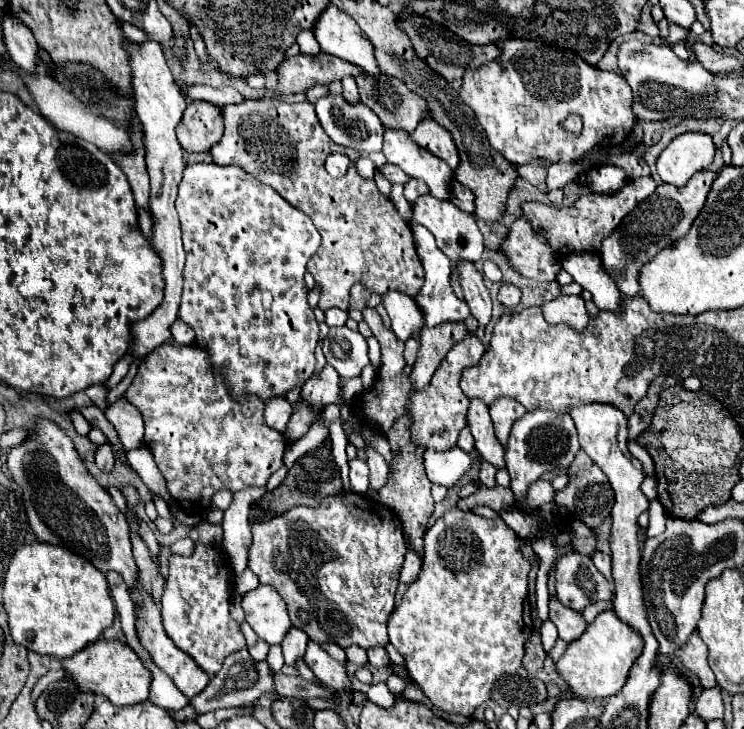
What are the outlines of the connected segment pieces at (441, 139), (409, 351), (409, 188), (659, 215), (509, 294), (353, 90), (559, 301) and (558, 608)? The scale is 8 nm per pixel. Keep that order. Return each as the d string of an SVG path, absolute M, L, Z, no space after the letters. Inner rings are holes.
M423 120L415 132L411 132L411 138L427 148L437 158L445 160L453 170L459 166L459 152L455 152L455 142L451 140L451 134L441 126L435 124L435 120Z
M417 338L407 340L407 342L405 342L405 360L407 360L409 366L415 364L415 356L417 356L417 352L419 352L419 340L417 340Z
M409 178L409 182L405 184L405 198L407 198L407 202L415 202L419 196L423 196L423 194L427 194L429 192L429 188L427 188L427 184L423 184L419 178Z
M701 170L683 188L669 186L669 184L657 186L657 190L649 196L649 202L643 200L633 212L629 212L625 216L625 220L615 228L615 232L603 240L603 246L599 250L603 268L615 278L615 282L623 294L637 296L639 268L645 262L649 262L667 244L683 238L689 232L693 220L697 218L699 210L703 208L703 204L707 200L707 194L711 190L715 176L717 176L717 172L713 172L713 170Z
M501 284L497 298L499 298L499 302L503 306L515 308L519 304L519 300L521 300L521 290L517 286L513 286L513 284Z
M349 78L349 80L343 80L343 98L351 104L357 104L359 102L359 88L357 88L357 82L355 78Z
M559 296L543 306L543 316L549 324L565 324L575 330L583 330L587 326L585 304L581 296Z
M555 594L549 598L549 620L557 626L559 638L563 638L565 642L573 642L585 632L585 622L581 614L571 612L571 608L563 608L563 604L555 600Z

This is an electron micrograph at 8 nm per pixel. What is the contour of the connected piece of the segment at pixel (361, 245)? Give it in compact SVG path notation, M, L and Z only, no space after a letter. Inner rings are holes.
M245 100L243 104L237 106L223 106L223 138L219 144L211 148L213 162L219 166L241 166L249 174L257 176L261 182L269 184L275 188L291 206L297 210L305 212L315 228L321 234L321 246L311 256L307 262L307 270L313 274L315 282L321 286L321 300L319 308L329 310L329 308L349 308L349 290L353 284L363 284L375 294L387 294L391 290L405 292L409 296L417 296L421 286L423 286L423 266L421 260L415 252L415 240L411 234L411 228L407 222L399 216L397 208L393 202L385 200L373 180L363 180L357 170L355 170L355 160L359 154L353 148L343 148L337 144L331 144L331 138L323 132L315 108L309 102L299 102L299 104L287 104L279 100ZM341 152L349 156L351 166L347 174L339 180L331 178L329 172L325 170L325 160L329 154Z

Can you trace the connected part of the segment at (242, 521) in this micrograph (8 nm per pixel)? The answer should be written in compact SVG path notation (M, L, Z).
M247 488L233 494L231 506L225 510L223 516L223 546L229 552L231 566L237 574L241 574L247 568L247 546L251 544L251 530L249 530L249 510L253 506L253 500L259 500L257 496L265 494L265 488Z

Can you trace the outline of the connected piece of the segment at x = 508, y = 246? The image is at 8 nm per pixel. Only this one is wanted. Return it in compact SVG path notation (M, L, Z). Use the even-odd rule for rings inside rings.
M525 218L513 222L511 230L501 242L499 254L507 258L509 266L517 274L529 280L551 282L561 270L561 260L557 260L555 252L547 248L545 238L539 238L537 232L531 230L531 224Z

